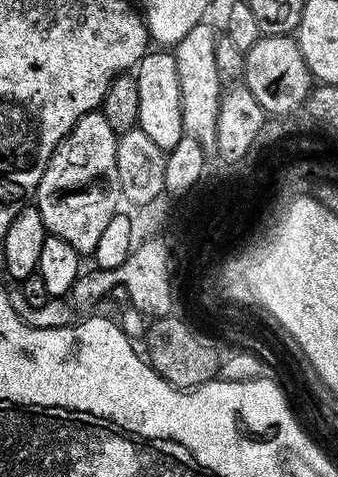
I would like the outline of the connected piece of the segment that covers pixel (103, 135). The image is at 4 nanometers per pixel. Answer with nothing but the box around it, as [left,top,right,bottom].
[34,112,122,256]

